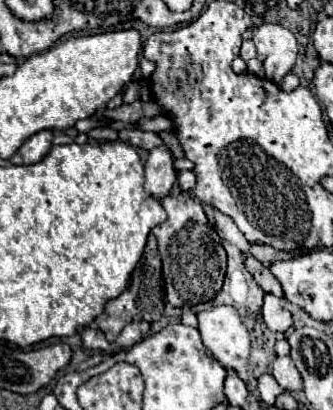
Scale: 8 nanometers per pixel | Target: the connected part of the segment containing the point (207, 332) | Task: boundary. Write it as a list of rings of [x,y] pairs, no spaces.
[[[215,306],[197,314],[199,332],[205,348],[229,372],[235,372],[245,384],[249,380],[249,332],[241,316],[231,306]]]

